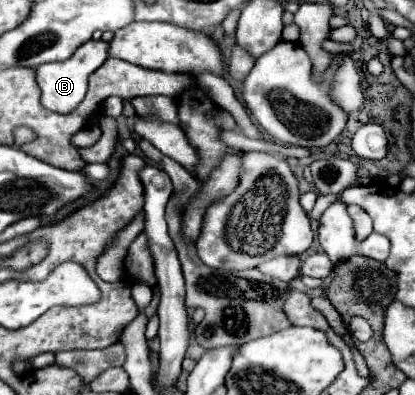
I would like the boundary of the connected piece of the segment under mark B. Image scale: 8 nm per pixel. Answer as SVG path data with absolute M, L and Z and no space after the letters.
M89 40L75 50L75 54L63 62L49 62L37 68L37 84L41 88L41 104L53 112L69 114L77 108L77 104L85 98L87 92L87 78L95 72L105 60L109 58L109 44L99 40Z

